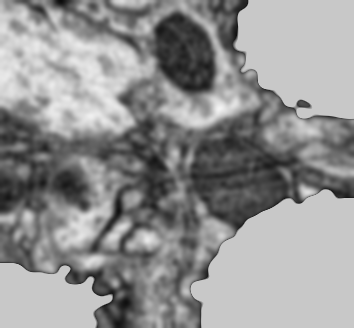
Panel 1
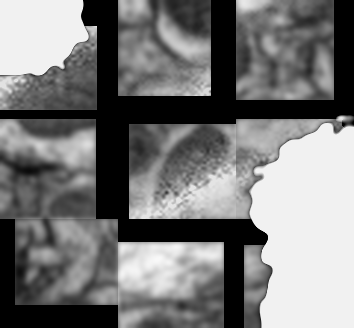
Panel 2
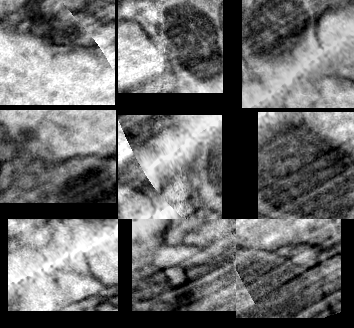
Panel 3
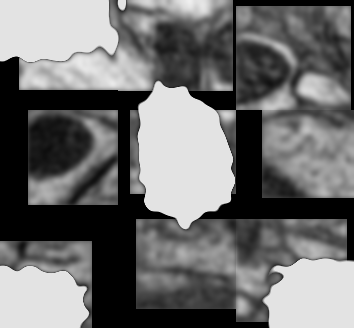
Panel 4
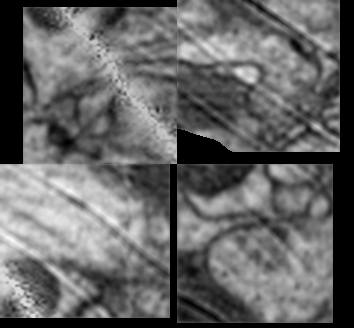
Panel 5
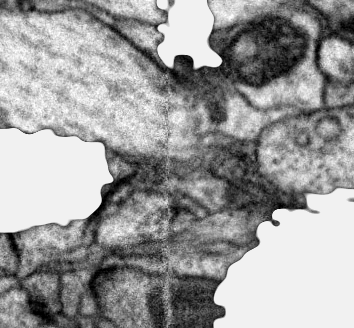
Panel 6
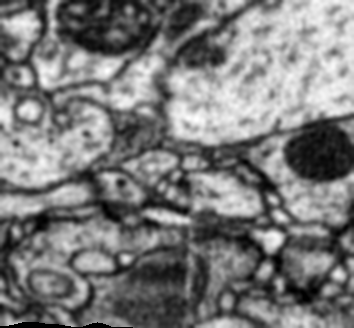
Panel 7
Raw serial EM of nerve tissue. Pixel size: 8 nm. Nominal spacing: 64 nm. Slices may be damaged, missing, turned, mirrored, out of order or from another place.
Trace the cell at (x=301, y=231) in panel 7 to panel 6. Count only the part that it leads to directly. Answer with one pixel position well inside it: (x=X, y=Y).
(x=78, y=255)

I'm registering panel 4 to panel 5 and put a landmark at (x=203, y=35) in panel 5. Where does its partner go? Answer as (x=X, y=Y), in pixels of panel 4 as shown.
(x=209, y=241)

